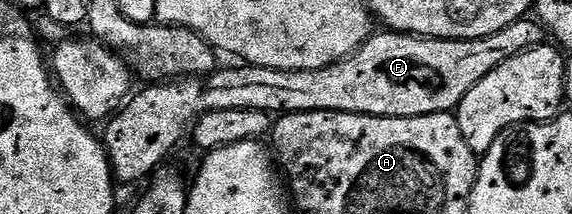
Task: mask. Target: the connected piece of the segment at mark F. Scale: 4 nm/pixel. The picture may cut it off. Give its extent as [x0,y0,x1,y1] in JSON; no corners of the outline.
[103,16,547,183]

